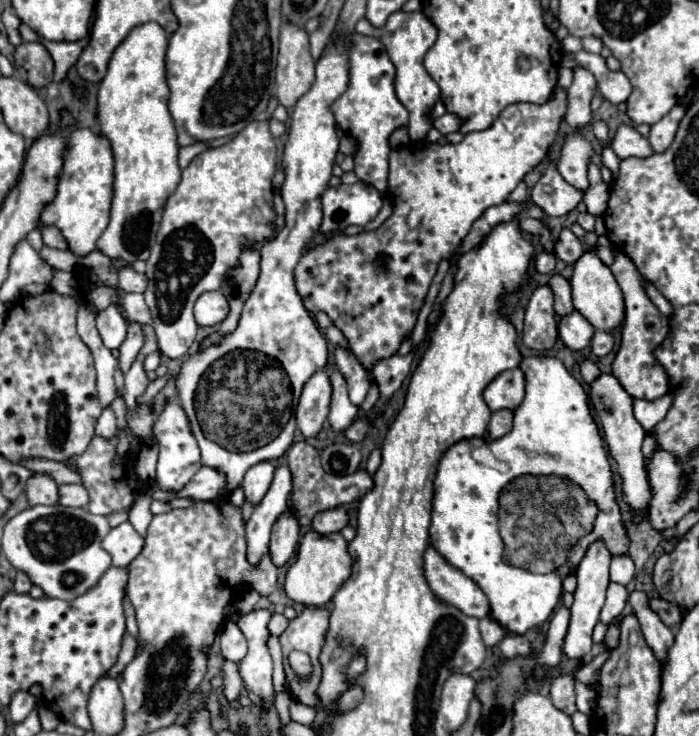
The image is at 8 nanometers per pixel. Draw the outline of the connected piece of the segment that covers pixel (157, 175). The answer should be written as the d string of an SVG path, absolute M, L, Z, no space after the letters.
M144 23L130 31L130 35L122 41L122 45L114 51L108 73L98 87L98 123L100 135L110 141L114 153L114 197L110 207L110 223L106 231L100 235L96 249L108 255L110 259L122 259L126 265L142 259L146 261L150 249L156 241L156 233L160 227L162 211L168 195L176 189L180 181L178 167L178 143L176 129L172 125L172 117L168 113L168 85L164 81L164 53L166 53L168 35L164 29L154 23Z

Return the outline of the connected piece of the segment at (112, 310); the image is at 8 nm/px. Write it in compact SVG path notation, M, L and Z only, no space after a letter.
M112 303L104 311L100 311L96 317L96 329L108 349L118 349L122 345L122 341L128 335L126 327L128 325L118 309L118 303Z

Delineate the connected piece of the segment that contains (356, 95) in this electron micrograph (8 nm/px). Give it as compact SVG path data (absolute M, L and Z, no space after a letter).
M352 35L348 49L348 89L330 105L338 127L358 141L354 155L354 173L360 181L374 185L382 195L388 191L388 137L394 129L408 127L408 111L394 93L394 65L376 37Z

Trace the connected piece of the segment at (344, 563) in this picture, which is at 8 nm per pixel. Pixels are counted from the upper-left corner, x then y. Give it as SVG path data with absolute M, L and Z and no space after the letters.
M308 531L300 541L296 563L288 569L286 593L292 601L302 603L306 607L322 607L348 581L350 575L352 575L352 557L348 555L346 539L340 533L320 535L316 531Z

